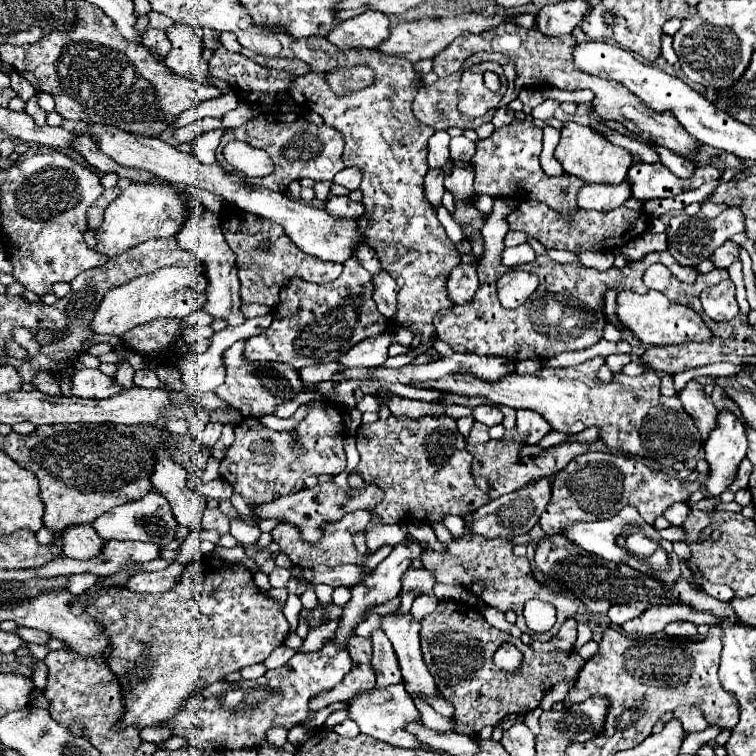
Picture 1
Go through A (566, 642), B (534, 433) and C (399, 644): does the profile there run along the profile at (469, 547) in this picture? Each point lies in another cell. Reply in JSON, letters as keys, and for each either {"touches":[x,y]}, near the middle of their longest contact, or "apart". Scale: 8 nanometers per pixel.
{"A":{"touches":[557,632]},"B":"apart","C":"apart"}

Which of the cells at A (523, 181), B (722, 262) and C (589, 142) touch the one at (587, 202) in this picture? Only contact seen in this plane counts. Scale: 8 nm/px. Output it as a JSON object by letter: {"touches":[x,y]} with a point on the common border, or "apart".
{"A":{"touches":[576,196]},"B":"apart","C":{"touches":[605,183]}}

